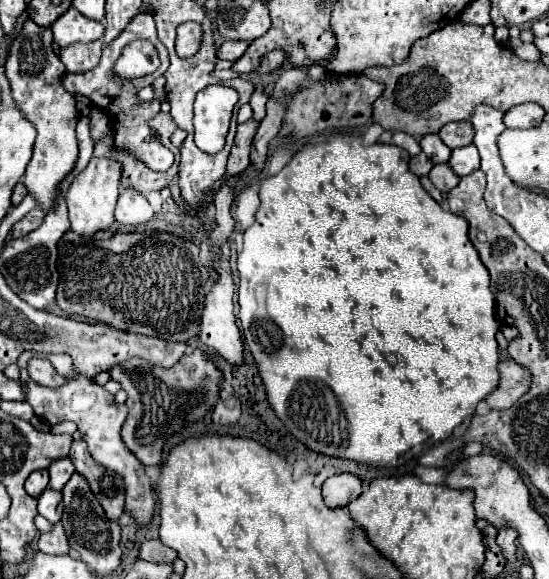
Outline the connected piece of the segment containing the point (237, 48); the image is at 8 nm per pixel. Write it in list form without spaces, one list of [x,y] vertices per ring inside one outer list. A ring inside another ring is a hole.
[[[224,41],[218,49],[218,59],[228,59],[228,61],[236,61],[244,55],[248,47],[248,41]]]

